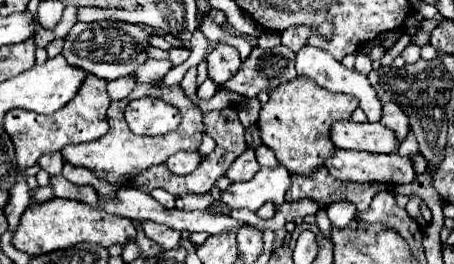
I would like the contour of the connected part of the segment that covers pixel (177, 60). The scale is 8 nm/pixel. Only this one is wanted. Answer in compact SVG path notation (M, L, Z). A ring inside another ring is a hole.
M171 48L171 50L169 50L169 62L171 62L173 66L183 64L183 62L189 58L189 54L191 54L189 48Z

